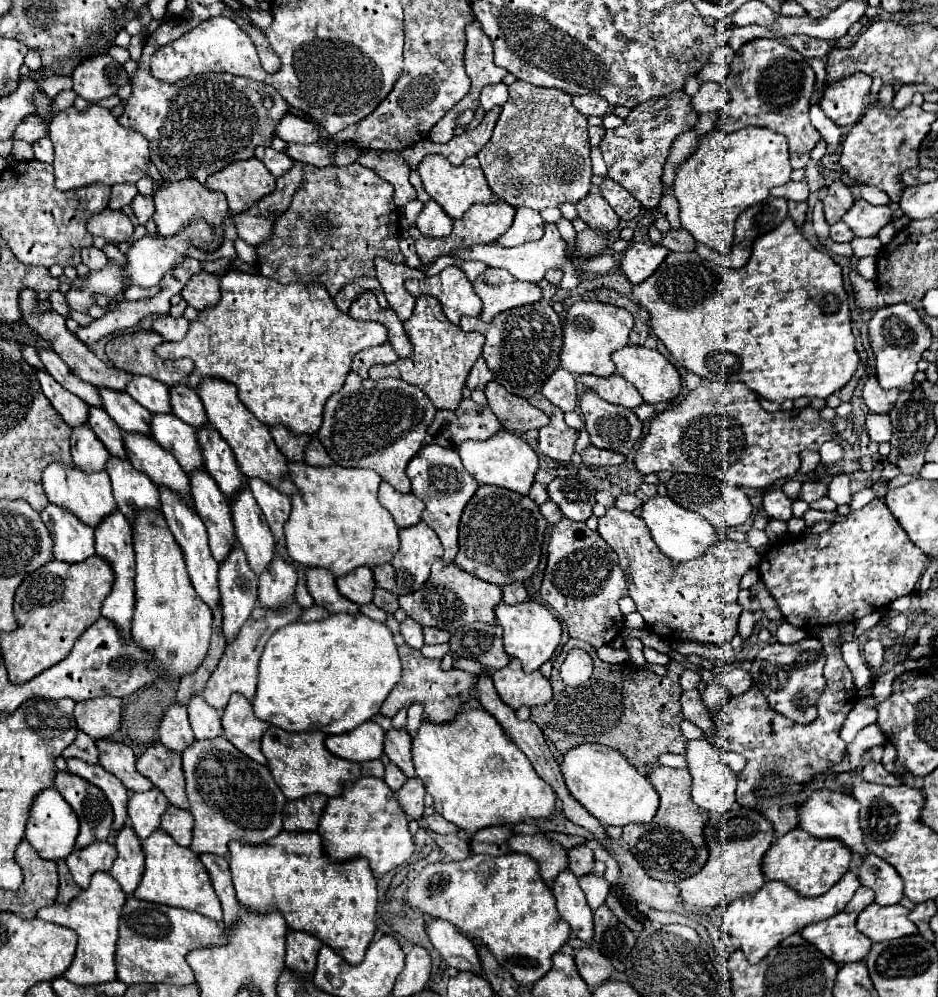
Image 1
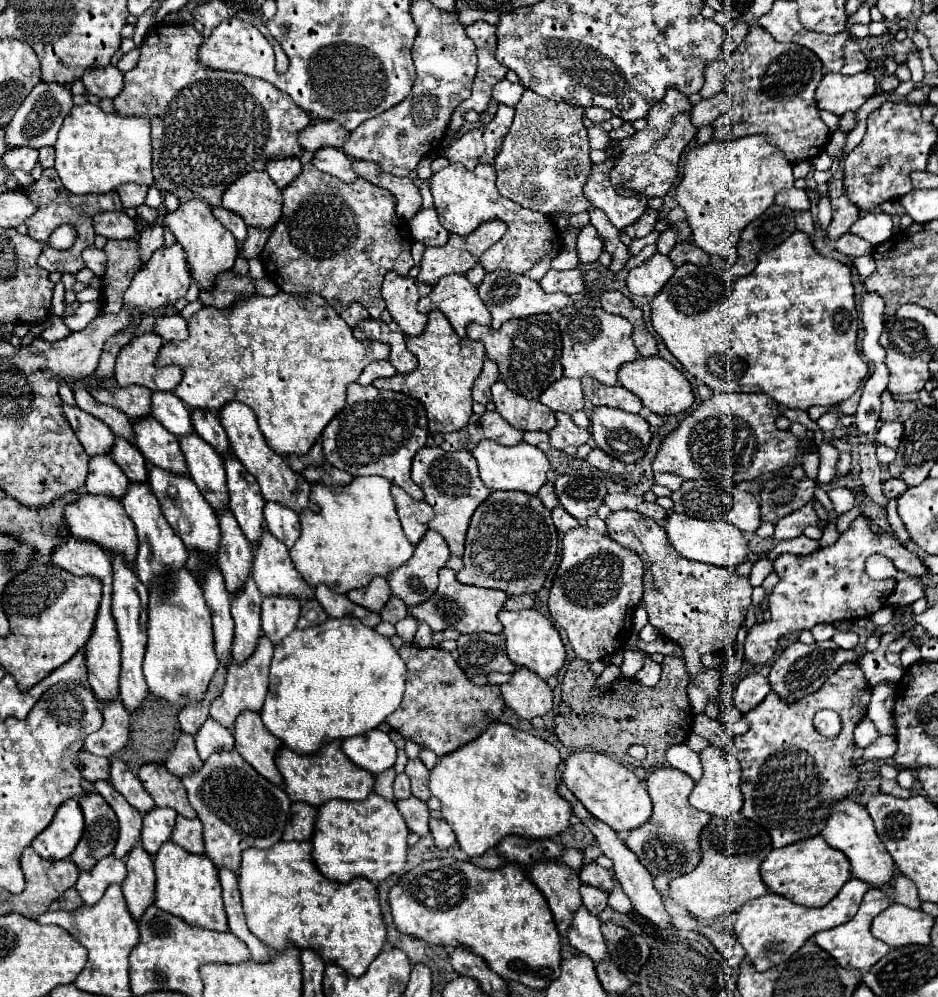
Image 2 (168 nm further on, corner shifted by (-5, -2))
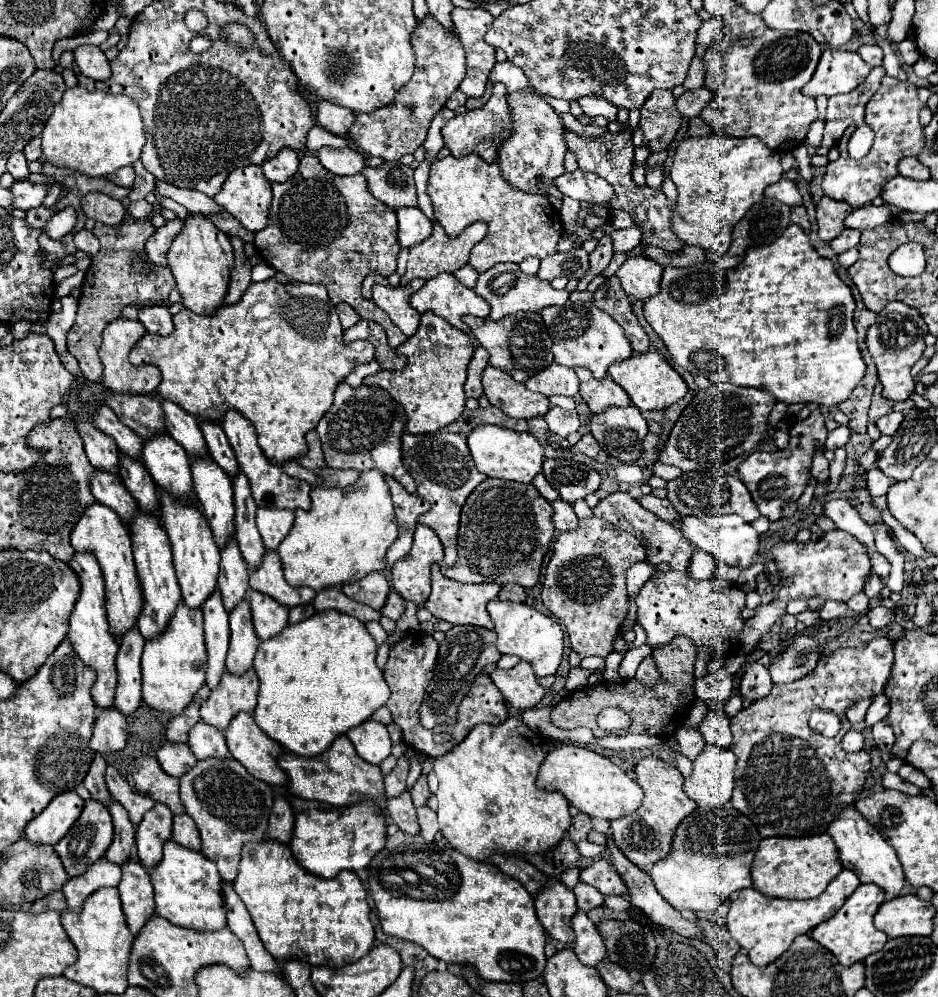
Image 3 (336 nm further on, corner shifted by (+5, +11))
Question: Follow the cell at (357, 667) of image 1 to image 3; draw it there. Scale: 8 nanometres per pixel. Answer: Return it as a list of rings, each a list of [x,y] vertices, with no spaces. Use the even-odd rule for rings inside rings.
[[[330,609],[314,613],[300,623],[286,625],[276,637],[262,641],[256,651],[254,669],[260,679],[260,693],[254,719],[258,727],[296,755],[310,757],[326,751],[338,735],[344,735],[348,729],[370,719],[370,715],[388,701],[390,689],[376,665],[376,651],[378,645],[366,625],[346,613]]]

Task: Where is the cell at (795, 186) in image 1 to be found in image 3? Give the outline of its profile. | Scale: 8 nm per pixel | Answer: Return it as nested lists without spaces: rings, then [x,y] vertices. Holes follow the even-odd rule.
[[[782,177],[778,183],[766,187],[764,195],[766,197],[776,197],[778,201],[782,201],[782,203],[786,203],[790,207],[792,205],[802,205],[802,197],[798,193],[798,187],[794,185],[794,181],[790,181],[786,177]]]

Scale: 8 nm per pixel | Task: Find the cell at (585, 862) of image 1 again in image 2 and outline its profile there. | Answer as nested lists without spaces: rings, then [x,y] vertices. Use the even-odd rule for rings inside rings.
[[[592,862],[592,864],[586,864],[580,870],[580,880],[582,880],[582,884],[600,888],[604,892],[610,892],[612,886],[614,886],[614,872],[606,870],[606,868],[602,868],[602,866]]]

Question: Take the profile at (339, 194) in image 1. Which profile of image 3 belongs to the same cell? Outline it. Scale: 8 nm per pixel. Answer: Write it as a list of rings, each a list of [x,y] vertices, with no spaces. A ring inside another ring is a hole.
[[[304,155],[300,159],[298,171],[284,183],[272,183],[274,199],[270,207],[270,223],[266,229],[254,233],[254,247],[260,253],[262,261],[274,267],[276,271],[284,273],[288,281],[300,281],[300,283],[318,283],[328,289],[328,297],[334,305],[348,303],[358,311],[362,319],[370,319],[380,323],[386,329],[390,347],[398,347],[408,337],[390,321],[390,317],[374,305],[374,301],[366,301],[360,293],[362,281],[370,271],[378,271],[384,277],[390,277],[396,271],[396,259],[400,253],[400,245],[396,239],[398,221],[396,211],[388,205],[382,205],[382,201],[374,199],[368,181],[362,173],[352,177],[340,177],[330,173],[320,165],[320,161],[314,155]]]

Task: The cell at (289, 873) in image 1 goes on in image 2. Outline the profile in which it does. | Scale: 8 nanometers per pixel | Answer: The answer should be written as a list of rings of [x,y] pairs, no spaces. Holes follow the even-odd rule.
[[[278,842],[266,850],[248,848],[242,854],[242,870],[238,886],[248,920],[248,928],[274,952],[284,952],[288,946],[314,950],[326,964],[336,964],[350,976],[362,976],[370,962],[382,952],[386,942],[386,924],[382,920],[378,892],[370,880],[354,878],[348,884],[338,884],[324,878],[312,862],[310,842]]]

